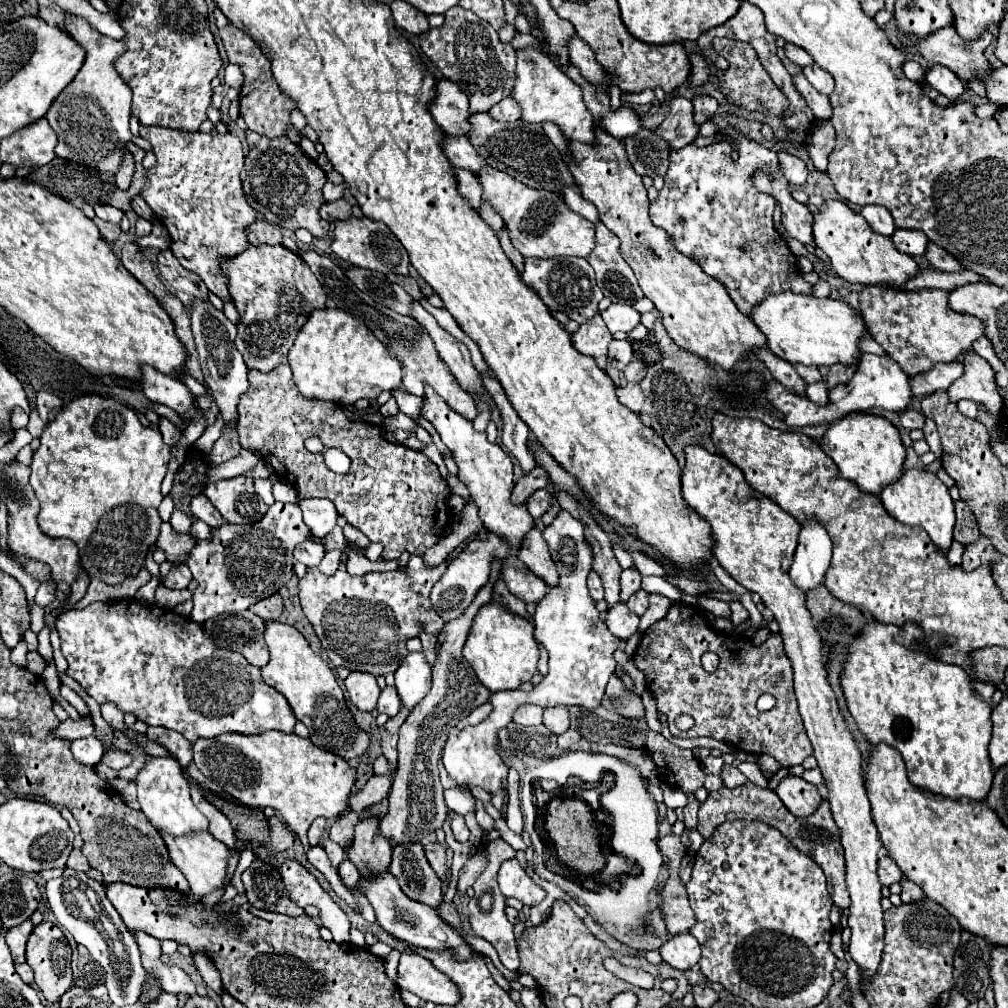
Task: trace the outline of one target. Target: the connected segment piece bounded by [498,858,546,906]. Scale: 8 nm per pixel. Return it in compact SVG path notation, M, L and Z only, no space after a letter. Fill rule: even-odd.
M516 858L502 864L498 872L498 884L504 896L512 896L526 906L536 906L546 898L546 892L522 870Z

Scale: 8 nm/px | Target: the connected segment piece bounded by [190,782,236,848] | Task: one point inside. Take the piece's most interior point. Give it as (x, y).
(220, 828)

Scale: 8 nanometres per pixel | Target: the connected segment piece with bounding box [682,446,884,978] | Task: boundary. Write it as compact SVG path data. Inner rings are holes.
M686 446L682 498L712 526L712 554L720 566L748 592L760 594L764 606L774 612L774 618L780 624L784 650L794 668L794 688L800 716L814 746L818 768L822 770L824 782L828 786L826 800L830 802L832 816L842 832L846 884L852 898L848 908L848 926L852 928L850 956L854 962L858 962L860 970L868 978L878 970L884 948L884 922L880 906L882 886L876 876L878 850L882 848L882 842L870 816L870 800L866 796L860 750L838 710L836 696L828 684L828 674L822 658L822 638L816 632L812 616L806 608L806 594L798 592L788 576L788 568L798 544L800 524L786 510L778 508L778 504L774 504L768 496L762 496L762 492L750 488L740 468L730 464L724 456L710 454L702 446Z

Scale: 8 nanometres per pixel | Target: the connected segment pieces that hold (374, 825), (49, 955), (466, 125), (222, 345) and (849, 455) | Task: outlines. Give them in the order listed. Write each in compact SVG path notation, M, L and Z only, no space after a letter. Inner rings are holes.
M374 814L360 820L354 828L354 842L348 848L348 860L354 862L364 876L388 870L390 866L392 844L380 836L378 824L380 816Z
M42 922L32 930L32 934L28 938L28 946L26 946L26 962L34 972L34 982L36 982L38 990L44 994L44 998L48 1002L56 1002L66 992L66 988L72 986L70 960L72 960L70 944L56 924Z
M440 80L436 88L436 98L430 104L434 122L450 136L468 136L470 134L470 116L468 96L452 80Z
M194 300L194 308L190 308L190 320L206 386L210 390L210 396L220 408L220 416L224 418L224 430L230 430L232 424L238 420L238 400L250 386L248 368L234 344L236 324L232 324L224 316L224 312L218 310L210 300Z
M854 412L832 422L820 440L822 450L834 460L842 478L852 480L866 494L880 494L882 488L896 482L904 474L906 448L898 428L882 416Z

